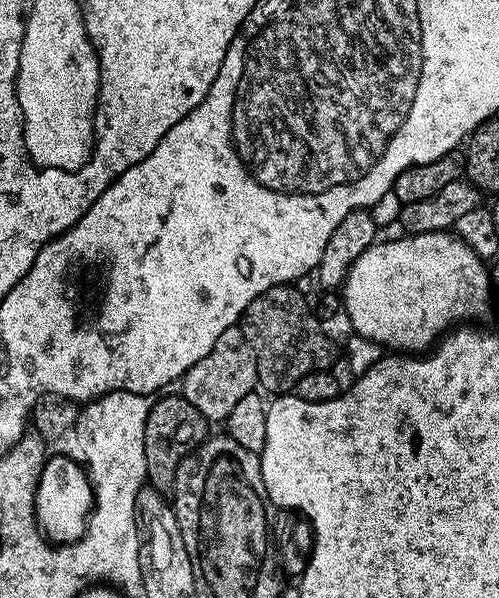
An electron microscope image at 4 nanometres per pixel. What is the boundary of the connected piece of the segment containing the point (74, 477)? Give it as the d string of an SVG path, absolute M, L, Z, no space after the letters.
M67 456L48 457L42 465L36 490L36 516L38 527L55 544L78 543L88 529L88 517L95 497L86 469Z

